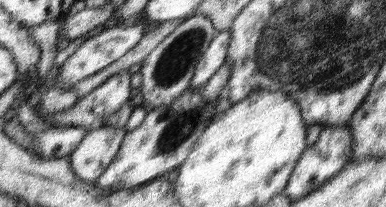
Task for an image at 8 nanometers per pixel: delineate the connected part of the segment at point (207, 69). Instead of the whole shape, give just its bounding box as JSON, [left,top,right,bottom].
[190,30,231,89]

